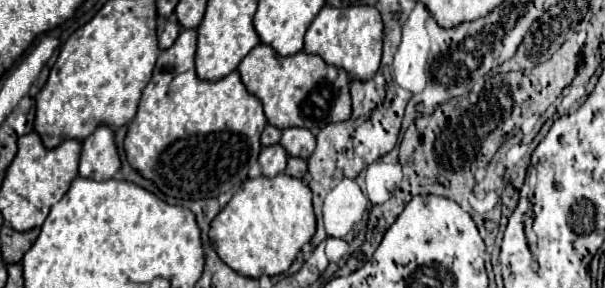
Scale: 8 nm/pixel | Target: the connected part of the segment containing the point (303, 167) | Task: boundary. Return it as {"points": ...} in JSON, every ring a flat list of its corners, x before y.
{"points":[[289,158,287,162,287,170,285,170,289,176,295,176,295,178,307,178,307,160,305,158]]}

